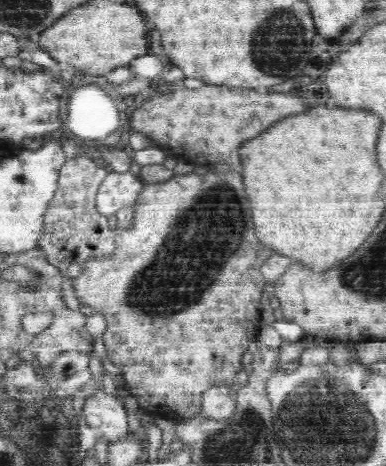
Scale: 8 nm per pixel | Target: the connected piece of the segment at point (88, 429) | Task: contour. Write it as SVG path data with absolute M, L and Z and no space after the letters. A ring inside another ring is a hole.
M94 394L84 399L82 405L82 417L78 421L78 447L91 449L96 447L97 439L104 439L110 444L131 434L127 426L127 411L123 402L117 401L116 396Z

